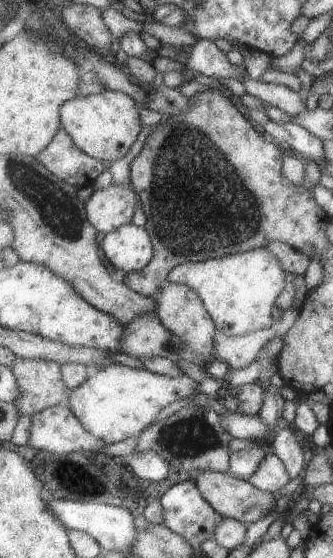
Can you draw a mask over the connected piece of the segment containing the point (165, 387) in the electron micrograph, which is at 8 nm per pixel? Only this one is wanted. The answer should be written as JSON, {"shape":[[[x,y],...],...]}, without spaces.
{"shape":[[[112,363],[108,367],[95,370],[80,387],[69,391],[66,403],[94,437],[104,439],[106,443],[116,443],[141,434],[155,421],[156,415],[164,407],[192,396],[198,387],[200,382],[186,374],[172,377],[148,369]]]}

